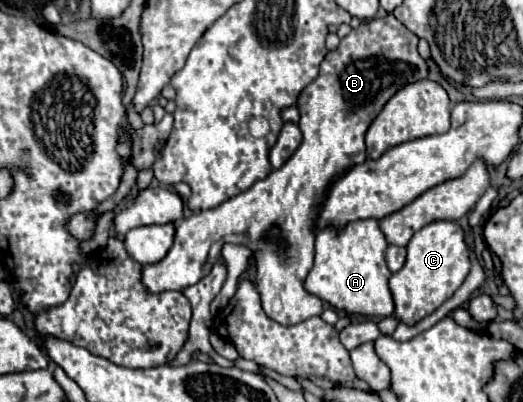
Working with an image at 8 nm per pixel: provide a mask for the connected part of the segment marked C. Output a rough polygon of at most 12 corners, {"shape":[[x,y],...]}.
{"shape":[[436,220],[392,274],[394,316],[416,324],[470,272],[458,222]]}

